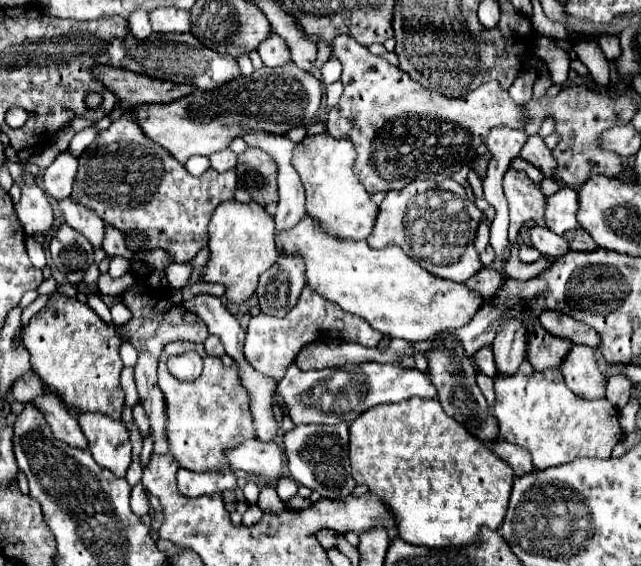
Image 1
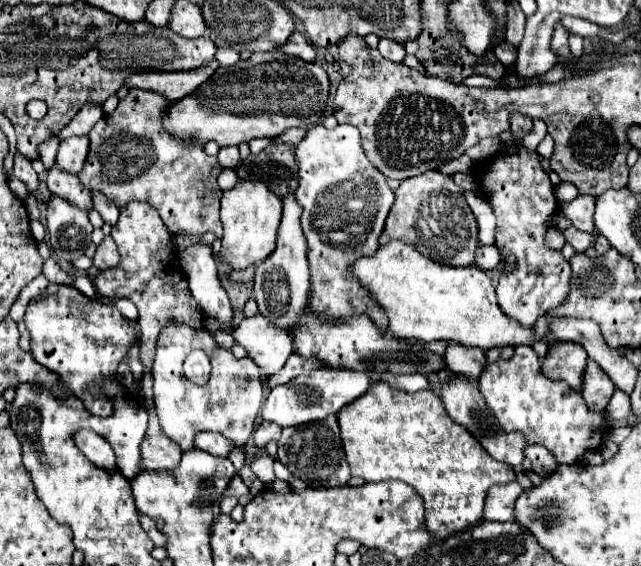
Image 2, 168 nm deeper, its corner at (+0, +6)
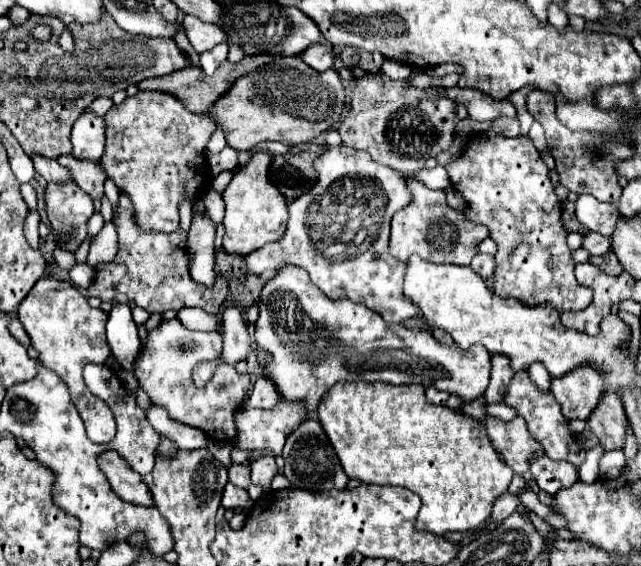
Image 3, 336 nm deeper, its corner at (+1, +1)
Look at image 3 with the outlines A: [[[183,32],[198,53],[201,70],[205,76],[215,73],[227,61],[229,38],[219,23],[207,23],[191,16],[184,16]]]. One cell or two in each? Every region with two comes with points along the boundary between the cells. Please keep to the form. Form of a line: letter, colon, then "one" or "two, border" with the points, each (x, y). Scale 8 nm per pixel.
A: two, border (228, 43), (216, 44), (200, 54)

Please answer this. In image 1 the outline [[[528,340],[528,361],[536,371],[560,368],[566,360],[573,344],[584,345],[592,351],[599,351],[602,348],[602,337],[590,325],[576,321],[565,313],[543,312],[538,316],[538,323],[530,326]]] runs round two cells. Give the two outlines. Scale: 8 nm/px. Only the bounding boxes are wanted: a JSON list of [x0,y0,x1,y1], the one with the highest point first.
[[538,312,602,351],[528,324,573,371]]

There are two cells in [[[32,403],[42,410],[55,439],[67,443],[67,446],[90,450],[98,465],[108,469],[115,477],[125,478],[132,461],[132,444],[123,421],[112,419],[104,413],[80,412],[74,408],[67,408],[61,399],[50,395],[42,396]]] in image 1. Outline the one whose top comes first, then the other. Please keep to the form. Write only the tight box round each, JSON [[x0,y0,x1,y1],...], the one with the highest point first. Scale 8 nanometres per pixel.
[[32,395,90,450],[68,408,132,478]]

